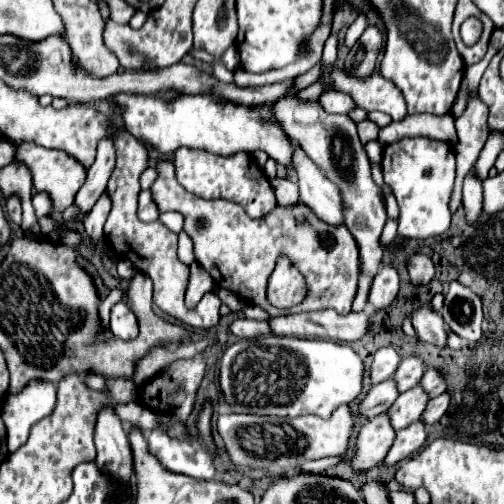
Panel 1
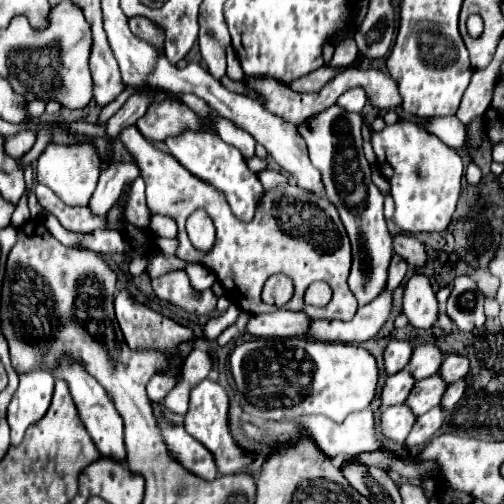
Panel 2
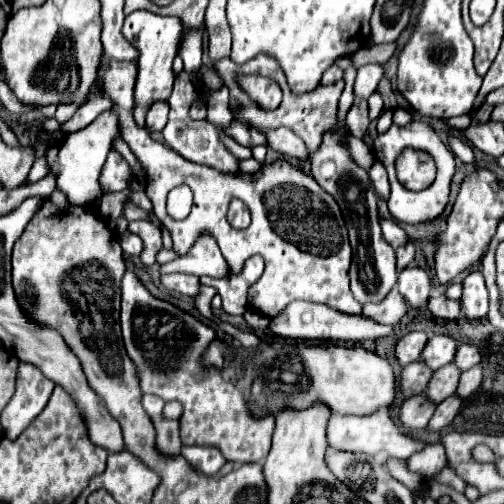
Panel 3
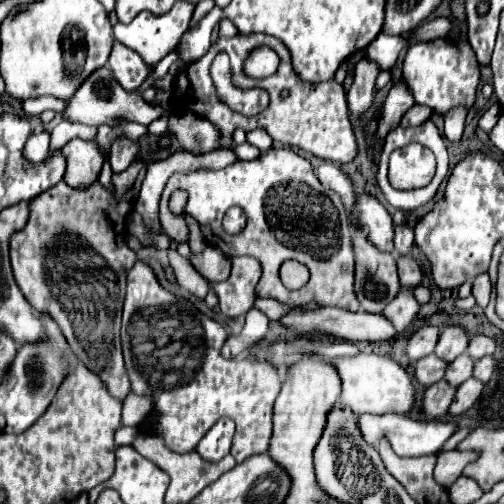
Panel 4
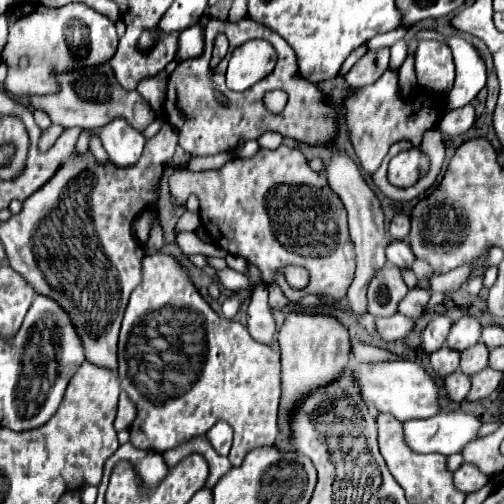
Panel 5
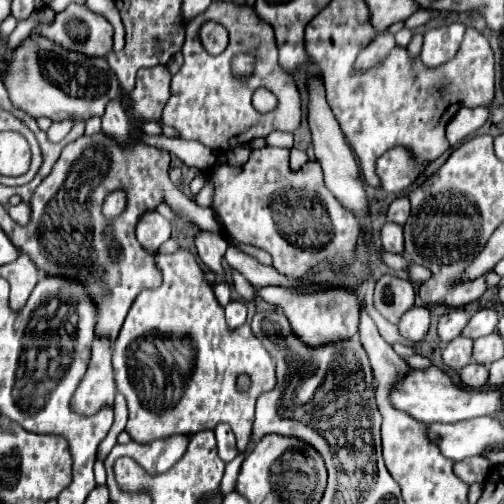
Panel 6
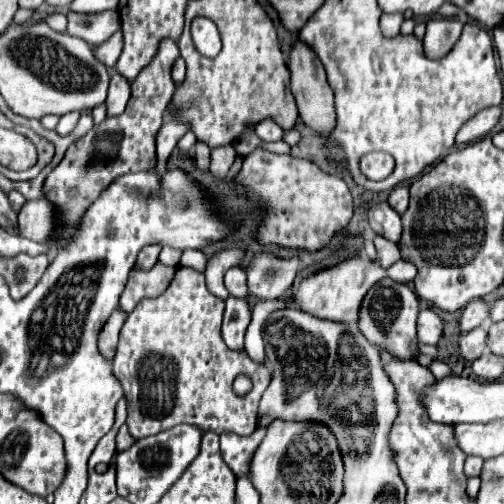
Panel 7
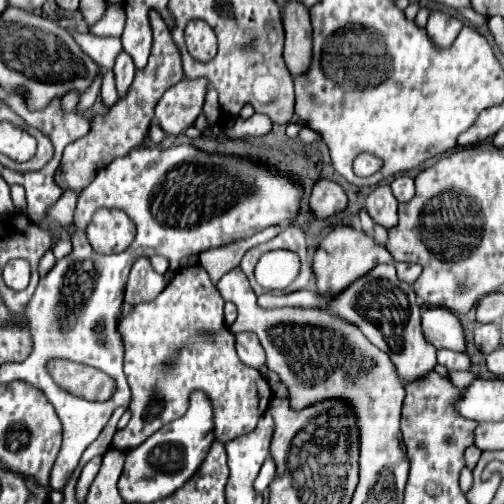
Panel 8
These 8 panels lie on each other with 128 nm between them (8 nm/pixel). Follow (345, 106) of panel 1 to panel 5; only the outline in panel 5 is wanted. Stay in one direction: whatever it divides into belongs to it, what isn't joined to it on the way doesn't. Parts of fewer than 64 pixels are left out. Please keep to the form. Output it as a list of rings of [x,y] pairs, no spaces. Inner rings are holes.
[[[418,30],[416,40],[440,40],[448,44],[456,62],[456,84],[444,100],[444,112],[464,108],[486,86],[486,66],[478,52],[462,36],[444,36],[436,30]]]

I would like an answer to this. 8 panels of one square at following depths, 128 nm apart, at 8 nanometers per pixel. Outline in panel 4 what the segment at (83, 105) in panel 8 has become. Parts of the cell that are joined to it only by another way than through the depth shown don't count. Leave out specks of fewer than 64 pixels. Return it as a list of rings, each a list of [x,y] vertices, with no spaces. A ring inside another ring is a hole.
[[[40,132],[40,134],[32,134],[28,138],[28,144],[24,146],[24,158],[32,164],[42,162],[48,154],[48,142],[50,142],[50,134],[48,132]]]

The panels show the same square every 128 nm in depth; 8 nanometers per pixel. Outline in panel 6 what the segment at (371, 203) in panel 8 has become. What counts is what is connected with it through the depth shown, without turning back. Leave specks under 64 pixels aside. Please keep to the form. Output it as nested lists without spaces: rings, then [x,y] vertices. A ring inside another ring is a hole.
[[[386,222],[386,226],[380,232],[380,238],[382,238],[382,246],[386,252],[392,252],[392,254],[404,252],[404,236],[402,236],[402,228],[398,224]]]

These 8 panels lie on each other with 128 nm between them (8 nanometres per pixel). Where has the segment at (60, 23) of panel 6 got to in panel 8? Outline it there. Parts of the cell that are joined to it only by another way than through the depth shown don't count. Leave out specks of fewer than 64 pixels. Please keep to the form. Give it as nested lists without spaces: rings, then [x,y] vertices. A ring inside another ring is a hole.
[[[112,4],[106,8],[104,16],[90,26],[90,34],[94,36],[122,36],[124,30],[124,22],[126,22],[126,12],[122,4]]]

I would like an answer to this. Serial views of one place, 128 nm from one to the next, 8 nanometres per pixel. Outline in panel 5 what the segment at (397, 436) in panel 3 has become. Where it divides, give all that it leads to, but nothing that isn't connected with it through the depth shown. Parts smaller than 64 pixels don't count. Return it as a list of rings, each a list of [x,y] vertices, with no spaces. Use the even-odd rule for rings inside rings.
[[[440,412],[432,418],[404,422],[404,442],[418,454],[438,452],[450,456],[462,452],[470,440],[476,440],[478,428],[480,420],[472,414]]]

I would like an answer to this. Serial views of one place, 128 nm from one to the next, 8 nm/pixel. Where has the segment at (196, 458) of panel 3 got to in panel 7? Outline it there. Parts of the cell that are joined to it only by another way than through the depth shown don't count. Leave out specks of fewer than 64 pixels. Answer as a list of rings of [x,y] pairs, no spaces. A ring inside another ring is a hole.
[[[258,428],[252,436],[238,436],[234,432],[222,432],[220,434],[222,458],[238,478],[248,474],[248,468],[250,468],[248,460],[252,458],[254,450],[262,442],[264,434],[266,434],[266,428]]]

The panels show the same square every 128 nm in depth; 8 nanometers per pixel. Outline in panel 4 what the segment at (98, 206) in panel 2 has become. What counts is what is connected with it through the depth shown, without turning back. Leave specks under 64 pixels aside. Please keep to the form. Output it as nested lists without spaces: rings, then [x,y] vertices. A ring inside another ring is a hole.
[[[120,138],[112,144],[112,150],[110,150],[110,166],[112,166],[112,172],[122,172],[126,170],[132,160],[136,158],[138,154],[138,146],[136,142],[128,140],[128,138]]]

